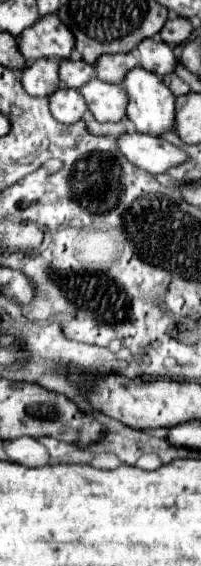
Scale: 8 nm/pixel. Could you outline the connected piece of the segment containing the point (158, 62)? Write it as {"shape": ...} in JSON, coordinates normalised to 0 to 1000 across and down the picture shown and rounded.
{"shape":[[[761,64],[761,67],[721,67],[692,81],[682,81],[692,95],[701,95],[701,117],[741,127],[781,127],[781,131],[841,131],[861,127],[881,106],[871,95],[851,88],[841,78],[821,78],[801,67]]]}

